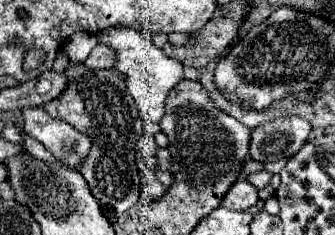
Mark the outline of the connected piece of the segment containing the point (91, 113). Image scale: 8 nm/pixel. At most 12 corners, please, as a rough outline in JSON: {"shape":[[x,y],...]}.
{"shape":[[68,65],[44,105],[92,137],[80,167],[120,215],[140,199],[144,121],[114,69]]}

